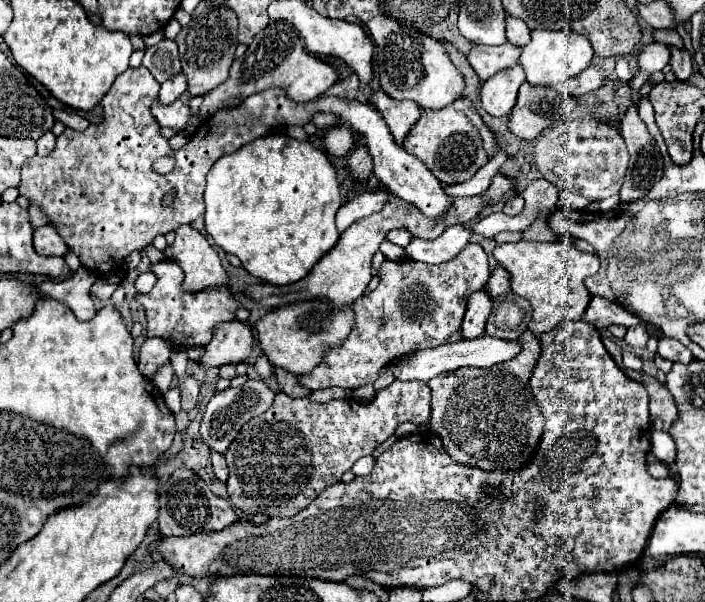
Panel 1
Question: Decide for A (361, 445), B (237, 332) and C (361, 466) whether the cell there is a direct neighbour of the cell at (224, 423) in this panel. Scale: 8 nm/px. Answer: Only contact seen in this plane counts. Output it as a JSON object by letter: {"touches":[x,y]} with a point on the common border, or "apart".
{"A":{"touches":[248,421]},"B":"apart","C":"apart"}

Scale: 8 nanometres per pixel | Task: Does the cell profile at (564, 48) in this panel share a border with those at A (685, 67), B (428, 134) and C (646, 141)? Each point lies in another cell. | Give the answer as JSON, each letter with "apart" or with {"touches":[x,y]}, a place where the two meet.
{"A":"apart","B":"apart","C":"apart"}

